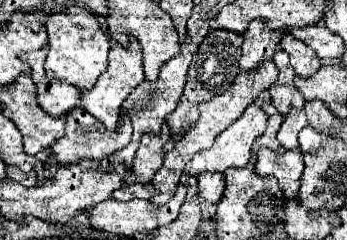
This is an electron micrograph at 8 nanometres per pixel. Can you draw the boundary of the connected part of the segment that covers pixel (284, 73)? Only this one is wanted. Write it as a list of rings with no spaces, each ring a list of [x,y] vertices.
[[[279,50],[275,56],[273,56],[273,62],[277,64],[279,68],[279,78],[277,82],[269,88],[271,92],[271,104],[283,114],[287,116],[291,108],[303,108],[305,104],[305,98],[303,94],[293,86],[293,78],[295,78],[295,72],[289,64],[289,54]]]

